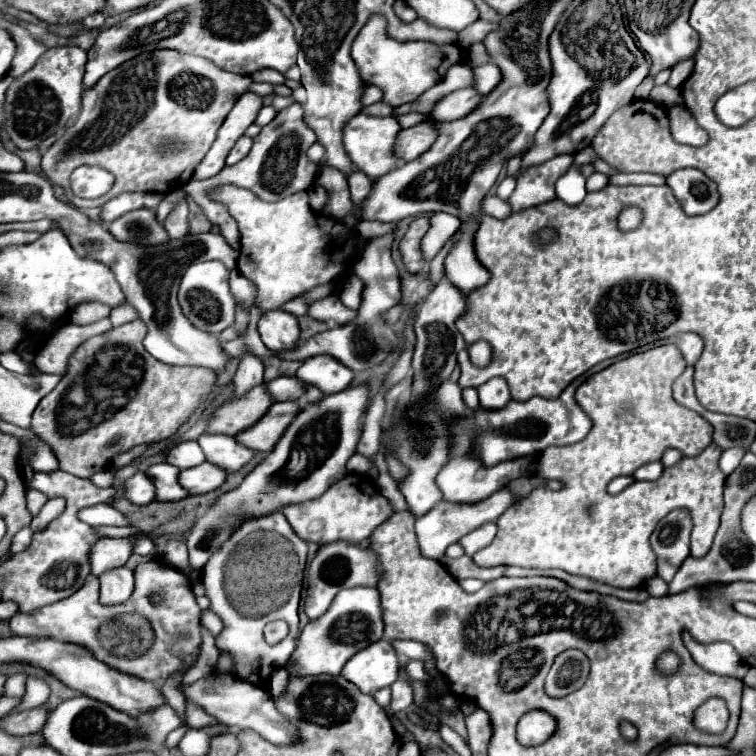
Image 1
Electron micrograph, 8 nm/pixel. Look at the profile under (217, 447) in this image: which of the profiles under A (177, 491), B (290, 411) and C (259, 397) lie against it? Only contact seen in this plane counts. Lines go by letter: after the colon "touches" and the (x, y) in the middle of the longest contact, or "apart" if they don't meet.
A: apart
B: touches (246, 445)
C: touches (221, 433)

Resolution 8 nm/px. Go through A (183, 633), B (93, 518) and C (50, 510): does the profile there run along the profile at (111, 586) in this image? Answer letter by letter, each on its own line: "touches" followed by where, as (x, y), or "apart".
A: touches (117, 604)
B: apart
C: apart

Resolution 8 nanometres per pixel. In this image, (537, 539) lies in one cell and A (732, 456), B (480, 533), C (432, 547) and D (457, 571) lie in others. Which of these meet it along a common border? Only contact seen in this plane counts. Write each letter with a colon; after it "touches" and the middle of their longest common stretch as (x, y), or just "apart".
A: touches (718, 467)
B: touches (490, 543)
C: touches (508, 509)
D: touches (475, 562)

